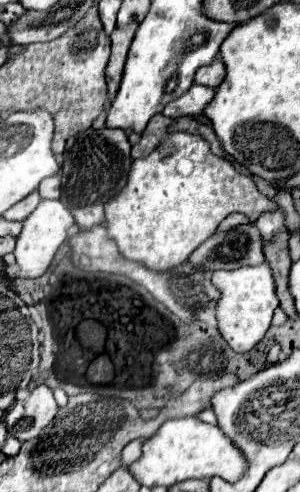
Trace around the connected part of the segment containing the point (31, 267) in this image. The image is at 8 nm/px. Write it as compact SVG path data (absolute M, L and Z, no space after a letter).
M42 199L40 205L24 219L22 231L16 241L16 277L40 277L52 263L56 251L68 237L68 229L74 225L72 213L56 199Z

